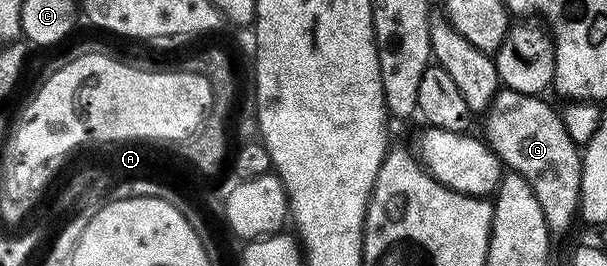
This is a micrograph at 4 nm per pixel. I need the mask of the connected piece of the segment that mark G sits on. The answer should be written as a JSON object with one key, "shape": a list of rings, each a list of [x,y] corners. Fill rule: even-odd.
{"shape":[[[503,87],[495,95],[485,118],[487,118],[487,135],[485,134],[487,145],[498,156],[504,168],[517,172],[530,182],[552,236],[559,237],[567,232],[579,213],[582,154],[578,144],[573,142],[566,132],[562,114],[556,108],[554,110],[540,96],[521,94]]]}

